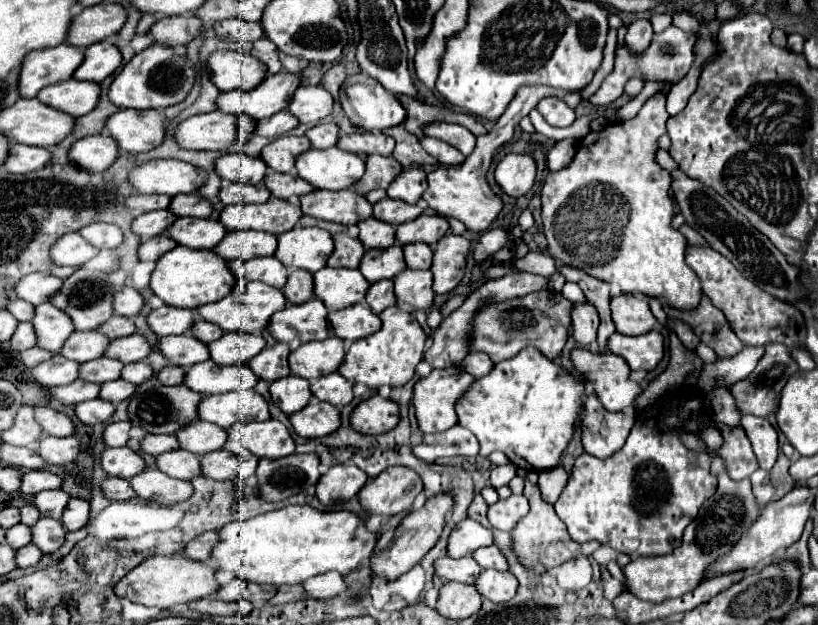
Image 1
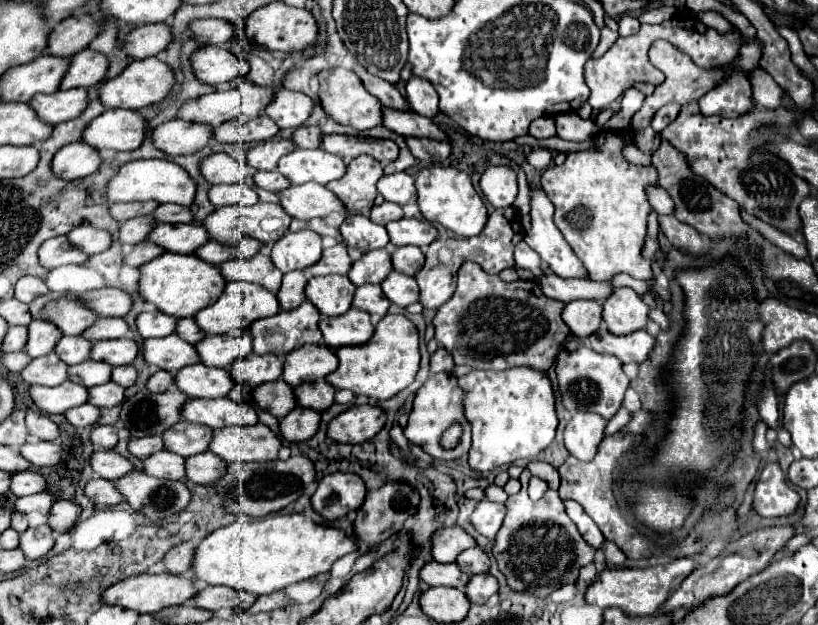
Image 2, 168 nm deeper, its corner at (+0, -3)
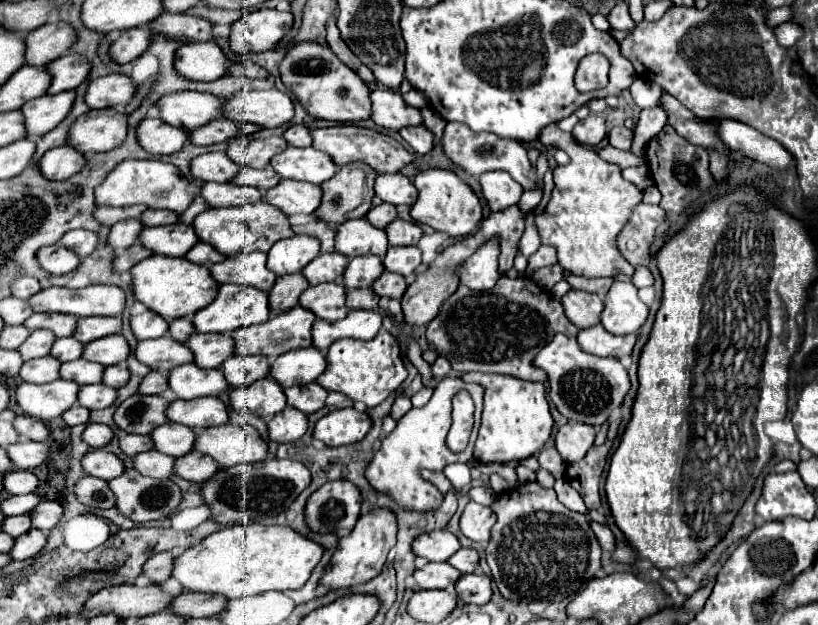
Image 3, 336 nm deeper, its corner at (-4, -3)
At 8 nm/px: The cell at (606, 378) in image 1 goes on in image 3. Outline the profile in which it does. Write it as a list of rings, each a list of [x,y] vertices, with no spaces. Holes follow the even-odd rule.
[[[556,334],[552,342],[538,352],[534,362],[548,374],[552,402],[562,416],[574,422],[602,426],[610,412],[622,404],[626,392],[630,390],[628,374],[616,358],[590,356],[578,348],[576,338],[568,338],[564,334]]]

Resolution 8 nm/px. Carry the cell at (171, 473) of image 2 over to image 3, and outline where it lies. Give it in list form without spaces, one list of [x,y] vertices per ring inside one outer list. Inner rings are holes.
[[[148,450],[134,456],[134,468],[142,476],[150,478],[170,478],[174,474],[174,464],[176,464],[174,456],[162,454],[158,450]]]

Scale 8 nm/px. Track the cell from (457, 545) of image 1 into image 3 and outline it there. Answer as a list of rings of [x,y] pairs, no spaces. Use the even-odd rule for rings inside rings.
[[[450,530],[424,532],[412,544],[414,554],[426,558],[428,562],[446,562],[458,548],[460,548],[460,540]]]

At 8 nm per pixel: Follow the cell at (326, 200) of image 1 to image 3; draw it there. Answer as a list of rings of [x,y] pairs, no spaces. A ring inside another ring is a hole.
[[[282,180],[276,188],[268,190],[266,200],[280,208],[286,216],[292,214],[312,214],[318,210],[322,200],[322,190],[316,184],[306,184],[298,180]]]

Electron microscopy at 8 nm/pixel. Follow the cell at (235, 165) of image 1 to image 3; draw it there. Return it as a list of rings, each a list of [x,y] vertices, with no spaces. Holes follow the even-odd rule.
[[[208,152],[196,156],[190,168],[192,168],[192,176],[204,182],[232,182],[242,166],[230,160],[226,152]]]

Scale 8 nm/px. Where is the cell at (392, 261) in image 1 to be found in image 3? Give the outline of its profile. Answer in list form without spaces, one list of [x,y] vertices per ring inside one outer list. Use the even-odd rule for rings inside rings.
[[[356,256],[350,260],[346,272],[344,272],[344,286],[348,290],[372,286],[378,276],[382,276],[382,258],[378,256]]]

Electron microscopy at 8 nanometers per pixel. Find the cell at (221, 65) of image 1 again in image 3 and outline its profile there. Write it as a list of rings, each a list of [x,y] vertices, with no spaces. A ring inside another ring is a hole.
[[[194,42],[176,50],[174,66],[188,80],[212,82],[226,76],[230,60],[216,42]]]

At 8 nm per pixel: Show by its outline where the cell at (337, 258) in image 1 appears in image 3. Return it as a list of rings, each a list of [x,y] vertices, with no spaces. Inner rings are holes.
[[[326,252],[316,260],[312,260],[306,266],[306,270],[302,270],[302,274],[312,286],[322,282],[340,282],[346,266],[348,266],[348,256],[340,252]]]

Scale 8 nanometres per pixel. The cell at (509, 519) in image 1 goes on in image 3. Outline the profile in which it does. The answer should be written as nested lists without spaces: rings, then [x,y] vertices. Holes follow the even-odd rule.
[[[468,502],[466,510],[462,512],[460,518],[460,530],[464,536],[468,536],[474,542],[488,544],[490,542],[490,528],[494,526],[496,516],[488,506]]]

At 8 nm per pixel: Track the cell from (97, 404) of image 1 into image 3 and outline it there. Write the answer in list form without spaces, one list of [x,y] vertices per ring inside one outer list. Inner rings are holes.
[[[72,406],[70,410],[66,410],[66,414],[62,414],[64,422],[68,426],[76,426],[76,424],[88,424],[90,422],[90,410],[82,408],[82,406]]]

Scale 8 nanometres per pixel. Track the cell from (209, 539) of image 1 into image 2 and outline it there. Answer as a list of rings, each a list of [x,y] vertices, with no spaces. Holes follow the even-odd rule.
[[[184,542],[180,546],[170,548],[166,552],[166,556],[162,558],[162,562],[166,566],[166,572],[170,572],[170,574],[184,574],[184,572],[190,570],[192,556],[194,556],[194,546]]]

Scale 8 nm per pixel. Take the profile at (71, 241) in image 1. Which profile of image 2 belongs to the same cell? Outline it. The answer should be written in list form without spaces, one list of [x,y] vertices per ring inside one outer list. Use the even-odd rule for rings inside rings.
[[[58,236],[58,238],[50,238],[46,240],[40,250],[38,250],[38,260],[44,268],[52,270],[58,266],[66,266],[66,264],[84,264],[88,260],[88,256],[74,248],[66,236]]]

